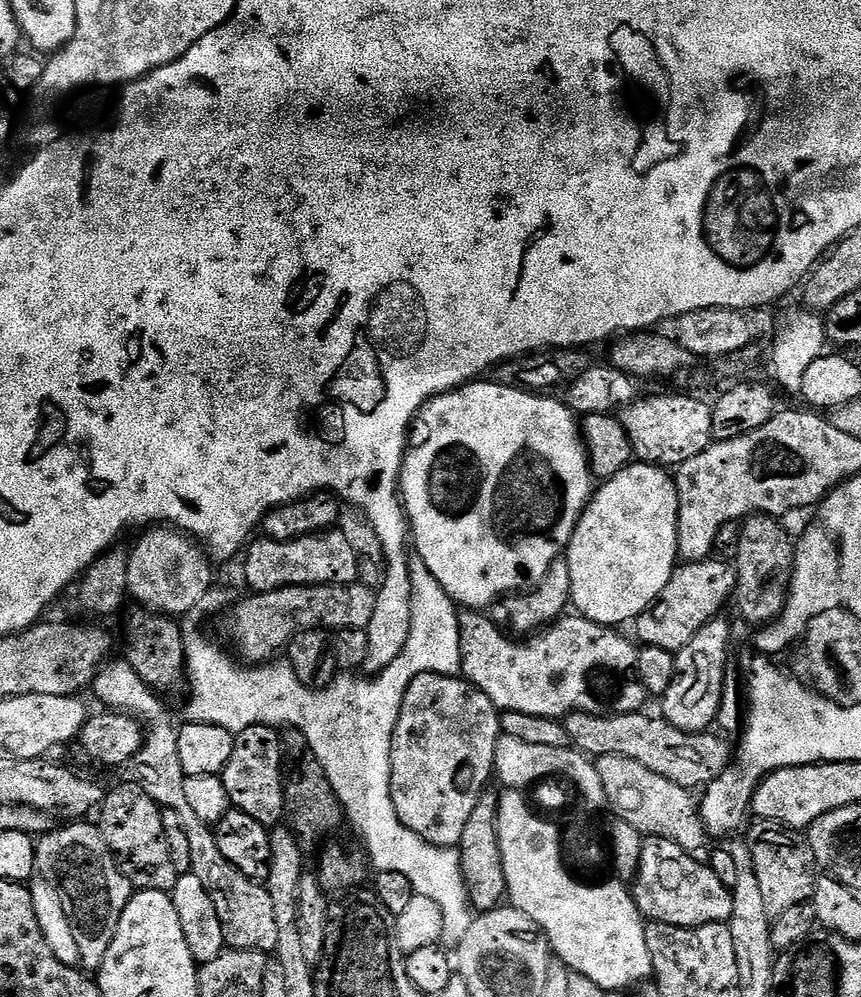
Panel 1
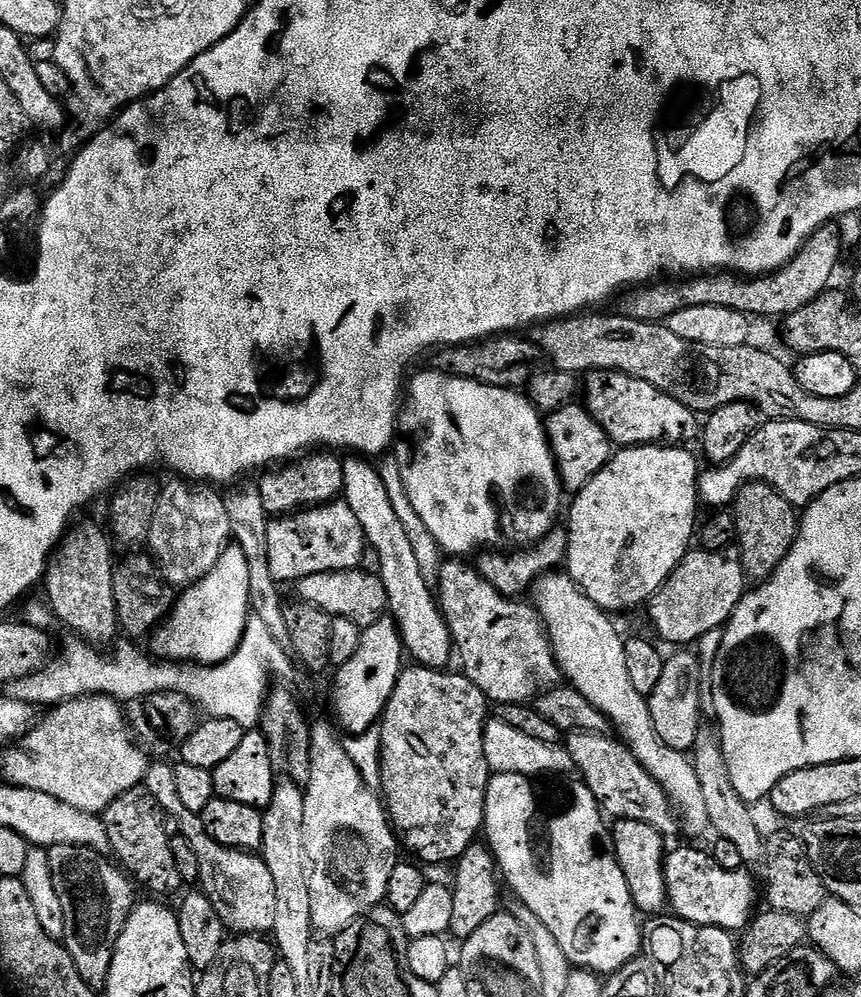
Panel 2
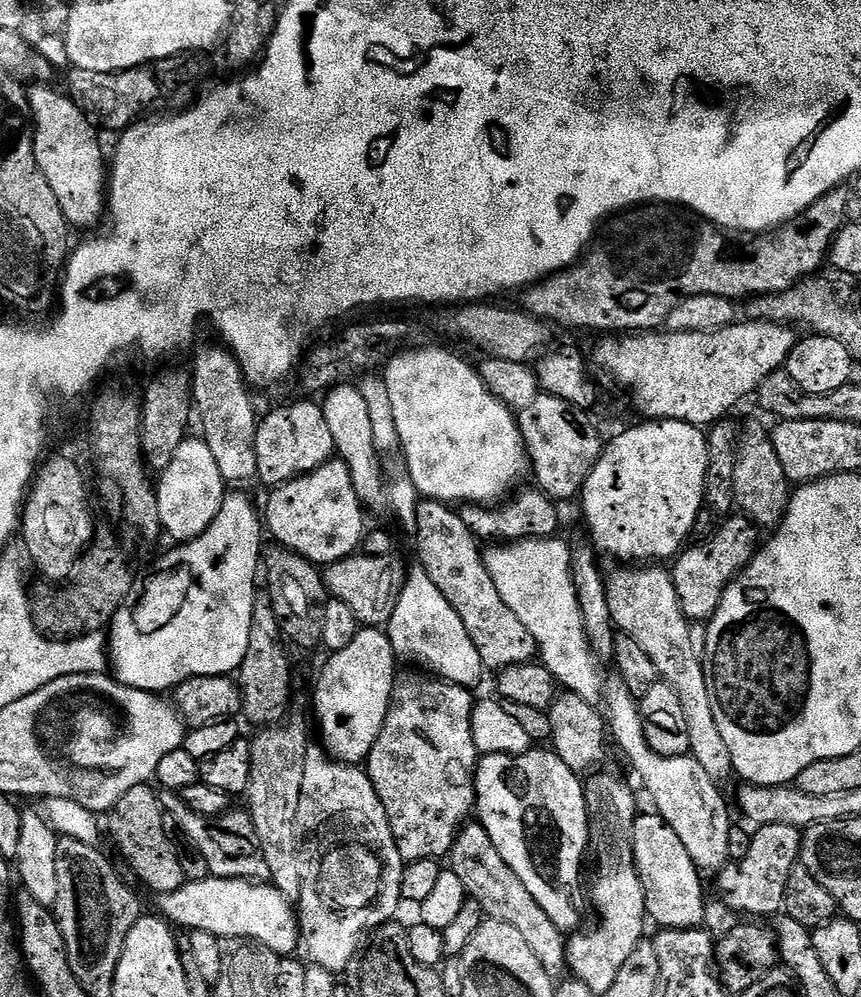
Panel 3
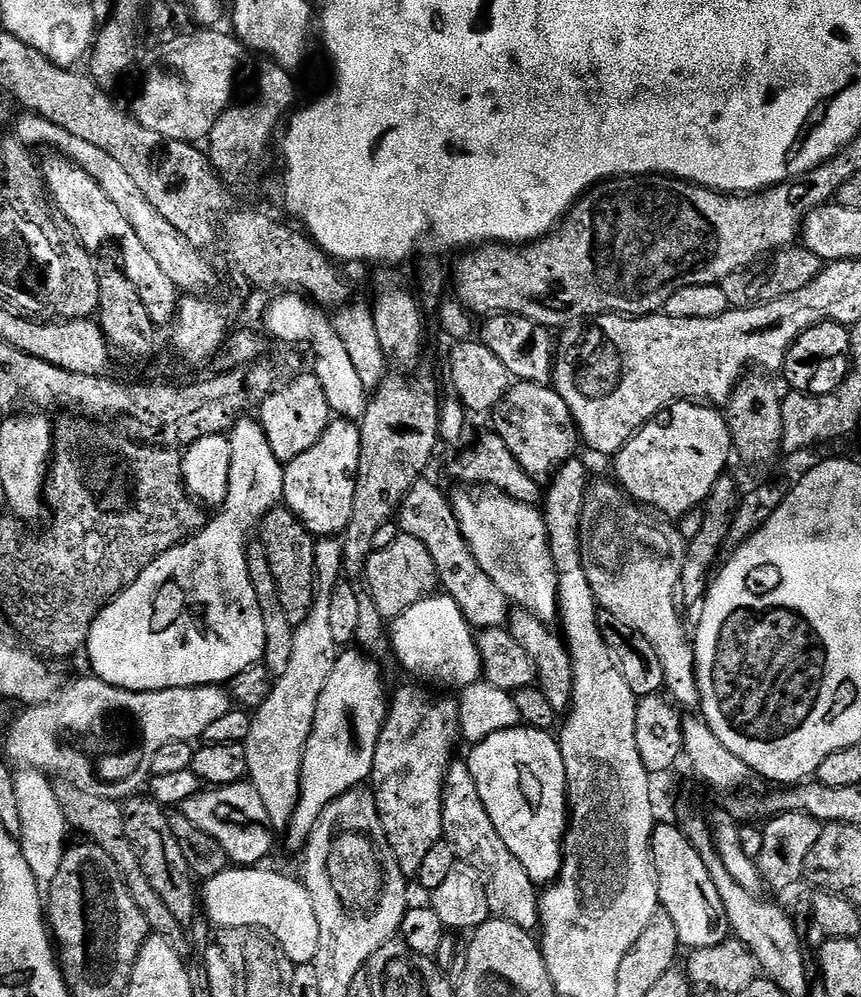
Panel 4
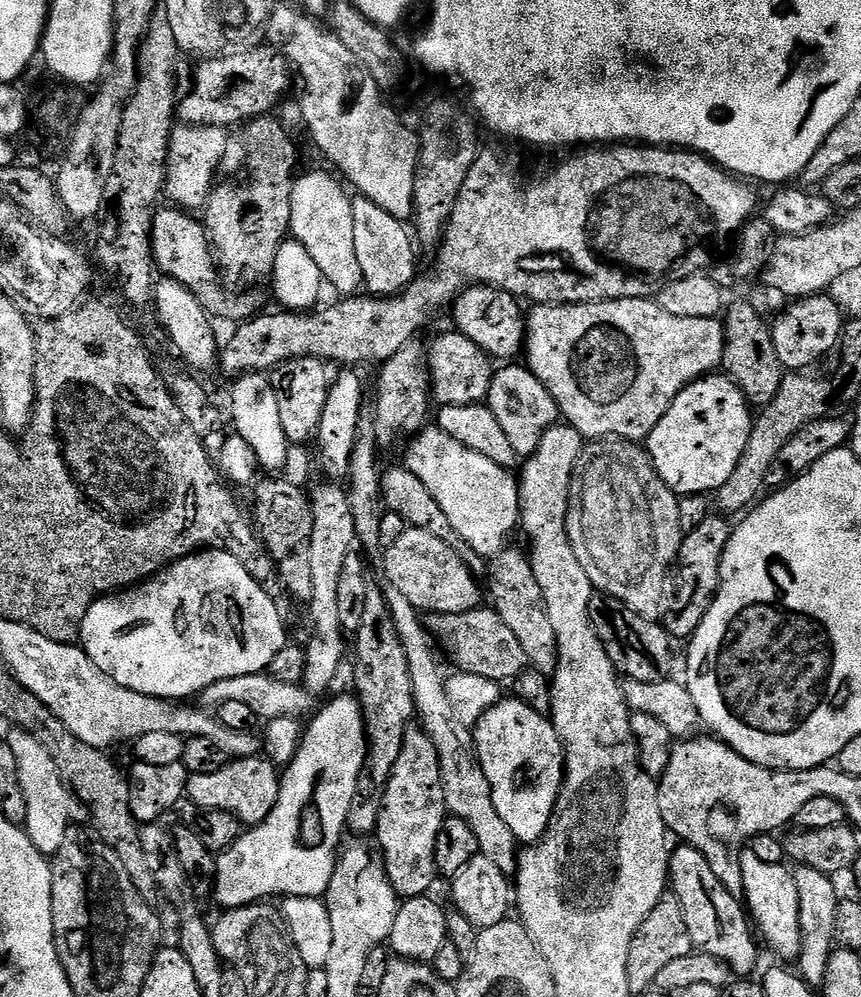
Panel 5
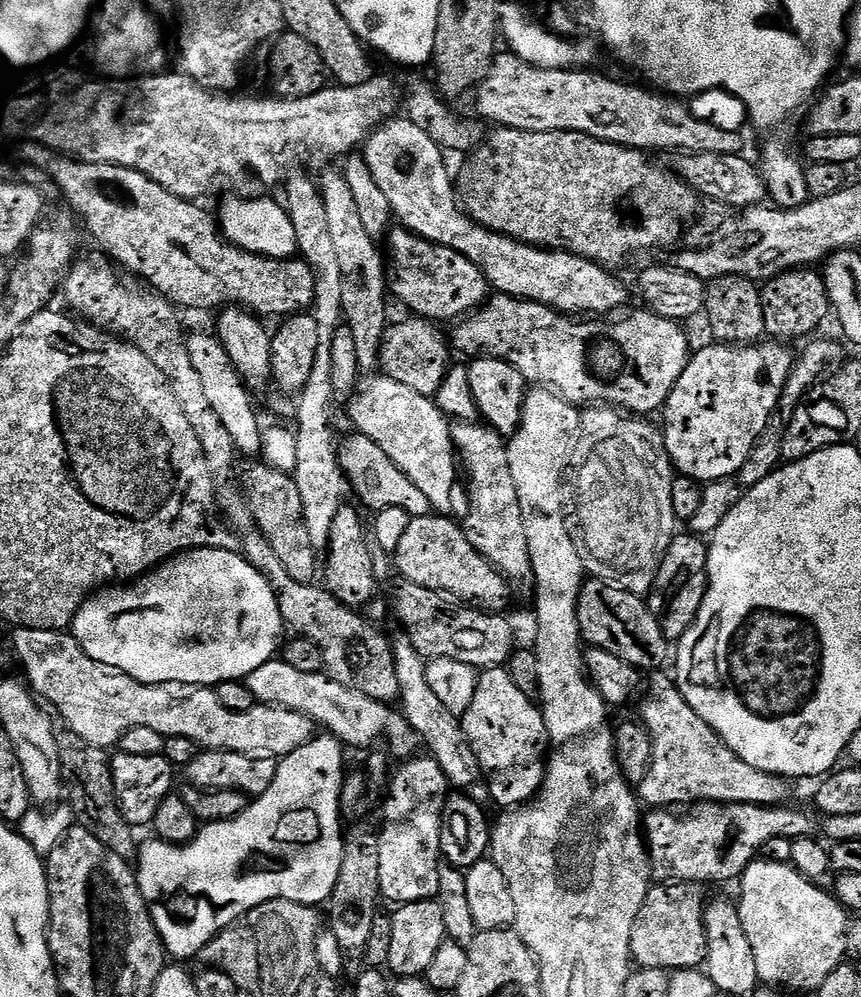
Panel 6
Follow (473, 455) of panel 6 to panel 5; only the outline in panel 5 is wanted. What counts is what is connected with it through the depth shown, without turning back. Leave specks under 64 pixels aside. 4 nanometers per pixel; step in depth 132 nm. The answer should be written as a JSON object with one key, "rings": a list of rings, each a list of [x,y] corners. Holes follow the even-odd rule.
{"rings":[[[515,546],[506,547],[487,561],[487,576],[486,596],[492,599],[490,606],[518,637],[522,650],[526,650],[529,665],[551,678],[558,666],[558,640],[554,638],[550,614],[546,614],[546,602],[542,598],[542,586],[538,586],[538,578],[534,578],[531,559],[525,553],[523,556]]]}

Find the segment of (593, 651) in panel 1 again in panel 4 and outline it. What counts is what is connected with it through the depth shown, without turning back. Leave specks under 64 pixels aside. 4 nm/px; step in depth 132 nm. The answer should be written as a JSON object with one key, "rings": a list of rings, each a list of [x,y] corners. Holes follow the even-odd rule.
{"rings":[[[428,478],[414,482],[400,504],[398,523],[403,535],[418,538],[418,542],[422,542],[426,550],[430,550],[436,572],[440,576],[439,587],[450,598],[454,598],[454,602],[458,602],[466,622],[473,629],[502,628],[507,625],[510,602],[504,597],[502,590],[498,590],[498,586],[490,582],[490,574],[486,574],[486,570],[478,566],[462,534],[447,491],[444,493],[438,485],[431,484]]]}

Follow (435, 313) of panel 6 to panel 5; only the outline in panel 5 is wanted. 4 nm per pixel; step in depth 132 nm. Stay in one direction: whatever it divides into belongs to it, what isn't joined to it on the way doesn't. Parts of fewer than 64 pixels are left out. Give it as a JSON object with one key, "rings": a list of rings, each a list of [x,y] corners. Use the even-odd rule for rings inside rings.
{"rings":[[[469,286],[456,297],[455,331],[460,332],[470,342],[474,342],[489,357],[496,362],[512,362],[517,359],[516,355],[524,352],[524,338],[526,335],[526,312],[521,301],[500,288],[487,286]]]}

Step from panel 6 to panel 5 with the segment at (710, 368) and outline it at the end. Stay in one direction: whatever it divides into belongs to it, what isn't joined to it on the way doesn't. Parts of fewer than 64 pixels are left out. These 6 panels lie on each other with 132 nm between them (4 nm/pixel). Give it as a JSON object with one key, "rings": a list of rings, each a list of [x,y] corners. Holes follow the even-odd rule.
{"rings":[[[709,374],[686,385],[678,398],[674,398],[666,414],[662,414],[658,426],[654,426],[648,435],[646,451],[662,482],[666,482],[666,486],[670,486],[677,496],[699,492],[712,494],[722,486],[722,482],[726,482],[726,478],[730,478],[730,474],[734,474],[734,466],[738,466],[738,458],[742,458],[742,450],[746,450],[746,442],[750,442],[753,427],[753,409],[739,386],[727,374]]]}

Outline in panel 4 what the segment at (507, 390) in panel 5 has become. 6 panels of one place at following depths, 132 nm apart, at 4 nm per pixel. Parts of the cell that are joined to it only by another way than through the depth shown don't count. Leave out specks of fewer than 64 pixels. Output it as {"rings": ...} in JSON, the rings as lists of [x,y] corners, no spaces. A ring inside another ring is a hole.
{"rings":[[[521,380],[511,385],[510,391],[495,410],[495,435],[510,446],[510,454],[530,478],[538,482],[547,481],[566,461],[573,459],[582,448],[580,433],[576,431],[574,414],[570,414],[570,406],[562,402],[555,387],[548,384],[535,384]]]}

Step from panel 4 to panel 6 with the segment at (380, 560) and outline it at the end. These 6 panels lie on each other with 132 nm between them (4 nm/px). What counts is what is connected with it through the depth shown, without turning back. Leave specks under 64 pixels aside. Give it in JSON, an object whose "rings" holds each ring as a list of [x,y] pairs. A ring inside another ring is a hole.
{"rings":[[[444,514],[413,516],[410,526],[406,526],[406,535],[402,537],[402,542],[398,542],[394,553],[395,571],[399,575],[401,572],[407,583],[426,586],[435,592],[443,592],[449,598],[467,602],[485,612],[503,613],[504,607],[508,604],[509,581],[505,580],[504,575],[486,557],[476,552],[476,547],[468,541],[467,531],[461,525],[460,529],[454,521],[448,519],[452,518]]]}

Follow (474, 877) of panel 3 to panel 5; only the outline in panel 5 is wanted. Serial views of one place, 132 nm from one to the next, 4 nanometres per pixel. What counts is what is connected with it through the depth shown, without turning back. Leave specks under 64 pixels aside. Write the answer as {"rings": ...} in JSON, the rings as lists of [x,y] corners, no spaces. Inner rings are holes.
{"rings":[[[391,586],[383,589],[390,614],[394,618],[394,626],[398,626],[398,638],[402,642],[402,650],[406,650],[406,662],[410,666],[410,686],[414,686],[415,719],[419,727],[434,742],[434,750],[438,750],[438,766],[444,791],[444,806],[451,815],[462,818],[470,830],[474,830],[474,838],[478,838],[480,855],[490,858],[498,870],[505,874],[515,873],[518,859],[518,842],[514,834],[510,834],[510,826],[502,822],[498,810],[494,810],[494,798],[490,794],[490,782],[486,782],[486,772],[482,770],[480,760],[476,756],[476,737],[473,729],[462,726],[458,713],[446,695],[446,672],[440,669],[436,661],[438,648],[427,627],[422,623],[421,613],[398,590]]]}

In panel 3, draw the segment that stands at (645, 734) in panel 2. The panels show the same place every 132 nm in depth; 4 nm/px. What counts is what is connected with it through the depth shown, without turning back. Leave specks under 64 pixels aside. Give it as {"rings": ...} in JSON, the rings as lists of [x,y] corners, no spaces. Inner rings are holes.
{"rings":[[[560,539],[514,540],[489,547],[492,549],[484,552],[484,565],[490,570],[490,578],[494,578],[494,586],[498,586],[498,594],[502,594],[502,602],[530,630],[539,663],[550,670],[552,679],[561,689],[599,705],[604,696],[601,661],[588,640],[576,584],[572,581],[572,548]],[[615,686],[608,692],[608,696],[612,699],[612,716],[607,717],[606,728],[610,733],[614,744],[624,751],[626,759],[632,763],[634,771],[640,775],[640,780],[644,783],[644,788],[648,791],[648,796],[653,800],[653,809],[660,815],[663,820],[674,830],[678,838],[682,841],[682,846],[686,848],[701,871],[713,870],[718,872],[729,863],[729,834],[734,827],[733,820],[730,820],[730,812],[726,804],[726,800],[719,788],[717,781],[710,778],[710,774],[706,774],[706,770],[702,770],[701,764],[691,756],[663,756],[654,750],[650,750],[650,742],[646,742],[646,738],[642,734],[642,718],[640,717],[640,706],[637,700],[631,696],[623,686]]]}

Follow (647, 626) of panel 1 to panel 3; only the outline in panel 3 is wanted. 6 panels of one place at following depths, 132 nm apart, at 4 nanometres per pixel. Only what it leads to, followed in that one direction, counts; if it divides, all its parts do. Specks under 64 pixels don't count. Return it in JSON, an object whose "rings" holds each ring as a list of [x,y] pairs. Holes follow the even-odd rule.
{"rings":[[[732,514],[725,520],[728,521],[725,524],[723,521],[710,539],[701,544],[693,543],[685,547],[671,565],[674,590],[684,615],[689,621],[711,620],[732,581],[743,572],[745,566],[753,560],[758,551],[758,540],[756,544],[758,529],[747,516]]]}

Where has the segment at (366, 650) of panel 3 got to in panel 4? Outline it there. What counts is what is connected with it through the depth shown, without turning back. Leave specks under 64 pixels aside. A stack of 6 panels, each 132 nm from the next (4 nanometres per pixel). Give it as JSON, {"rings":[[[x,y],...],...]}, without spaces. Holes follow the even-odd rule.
{"rings":[[[352,650],[341,651],[336,657],[326,690],[322,690],[322,698],[318,698],[314,726],[306,742],[300,797],[286,833],[289,846],[296,850],[307,844],[308,835],[330,802],[352,788],[361,787],[372,775],[374,750],[386,715],[386,692],[384,696],[384,684],[380,681],[381,665],[363,651],[348,651]]]}

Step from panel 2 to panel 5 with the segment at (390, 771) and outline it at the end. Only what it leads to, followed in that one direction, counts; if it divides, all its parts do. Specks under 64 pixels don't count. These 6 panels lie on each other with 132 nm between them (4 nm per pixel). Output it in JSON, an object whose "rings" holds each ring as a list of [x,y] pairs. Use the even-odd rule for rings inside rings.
{"rings":[[[419,726],[409,727],[402,742],[402,748],[398,753],[398,760],[394,762],[394,768],[386,782],[381,813],[378,814],[377,826],[374,831],[374,839],[376,838],[377,842],[380,843],[378,852],[383,859],[388,881],[390,886],[394,886],[397,897],[427,896],[433,891],[431,889],[432,883],[438,880],[436,843],[438,842],[438,834],[442,830],[445,815],[444,791],[442,790],[442,778],[438,766],[438,750],[434,750],[434,742],[430,742],[430,738],[424,733],[423,728]]]}

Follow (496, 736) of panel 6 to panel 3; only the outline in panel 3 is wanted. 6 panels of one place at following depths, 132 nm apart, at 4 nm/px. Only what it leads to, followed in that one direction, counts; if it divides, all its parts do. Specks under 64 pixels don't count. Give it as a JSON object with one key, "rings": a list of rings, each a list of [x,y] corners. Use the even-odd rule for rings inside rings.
{"rings":[[[533,746],[517,756],[480,756],[474,812],[498,854],[502,854],[502,862],[518,874],[534,902],[546,910],[550,922],[560,932],[575,933],[584,920],[586,884],[580,881],[580,875],[589,855],[588,811],[578,773],[544,746]]]}

